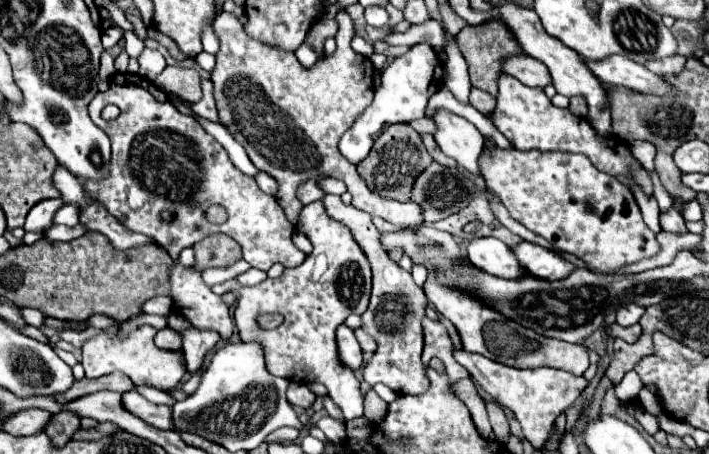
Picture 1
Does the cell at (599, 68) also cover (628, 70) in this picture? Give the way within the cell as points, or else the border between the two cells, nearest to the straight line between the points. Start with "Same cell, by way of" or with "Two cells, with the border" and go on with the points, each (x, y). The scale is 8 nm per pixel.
Same cell, by way of (613, 77)

